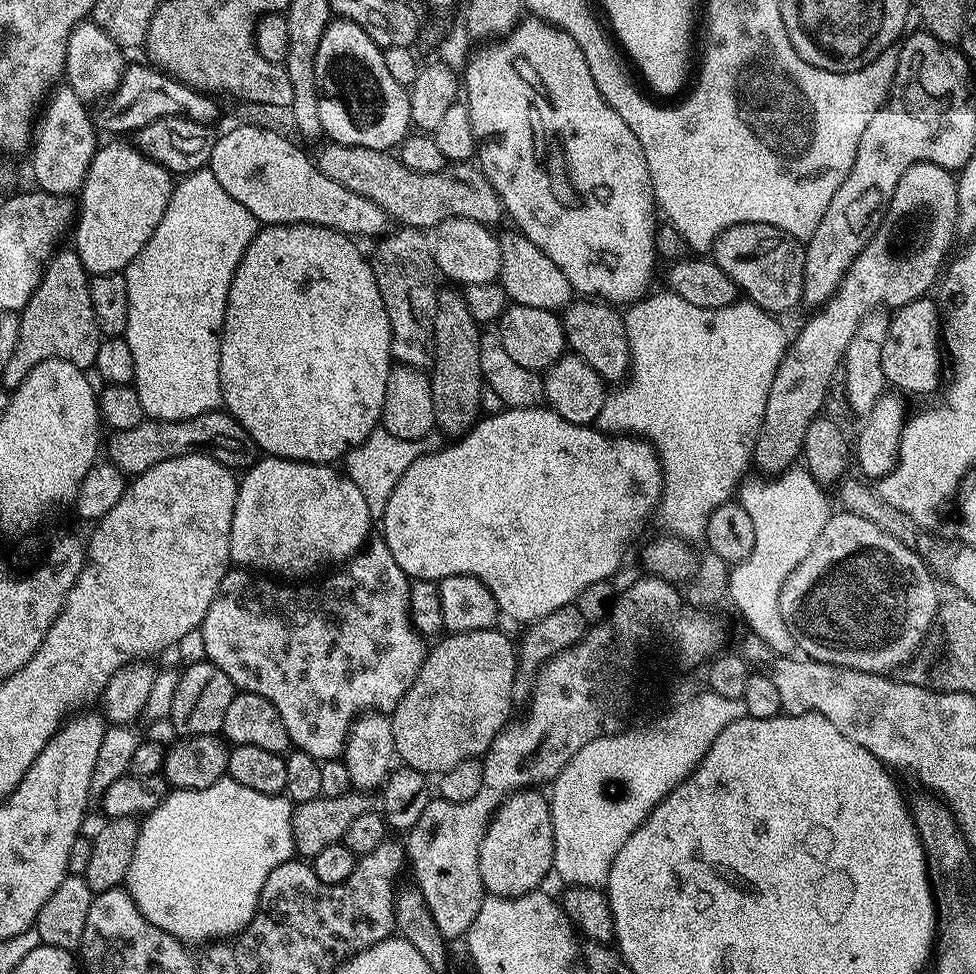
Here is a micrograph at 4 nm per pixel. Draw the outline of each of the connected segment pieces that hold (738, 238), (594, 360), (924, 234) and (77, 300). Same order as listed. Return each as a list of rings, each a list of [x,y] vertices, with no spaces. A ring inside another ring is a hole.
[[[735,224],[725,228],[710,248],[719,268],[766,314],[788,312],[801,303],[804,250],[801,241],[769,224]]]
[[[576,298],[563,309],[562,319],[567,347],[581,356],[603,380],[620,382],[627,377],[632,366],[630,346],[624,317],[613,305],[596,298]]]
[[[921,160],[920,163],[910,166],[906,174],[902,174],[894,190],[894,198],[890,198],[890,206],[884,211],[882,222],[877,226],[868,245],[854,258],[836,293],[813,311],[816,313],[801,326],[797,336],[791,337],[787,350],[783,352],[782,362],[774,374],[774,382],[766,398],[764,421],[756,436],[754,464],[761,468],[757,468],[761,473],[779,474],[797,463],[798,457],[804,451],[806,426],[810,426],[810,422],[821,415],[823,408],[820,407],[828,396],[828,387],[841,371],[846,346],[850,346],[850,340],[854,338],[860,321],[865,320],[871,312],[880,309],[895,310],[931,293],[928,291],[931,290],[932,283],[934,288],[945,267],[944,255],[951,250],[952,239],[957,239],[958,236],[956,219],[960,211],[956,181],[953,169],[943,168],[930,160]]]
[[[75,250],[64,251],[57,251],[48,261],[36,292],[20,312],[18,346],[14,346],[14,354],[2,378],[5,389],[16,389],[31,368],[47,360],[65,360],[82,369],[96,363],[102,337],[90,302],[90,273],[82,266]]]

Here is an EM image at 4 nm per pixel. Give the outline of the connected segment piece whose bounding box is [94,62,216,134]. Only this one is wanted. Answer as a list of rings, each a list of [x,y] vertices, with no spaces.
[[[129,63],[124,69],[118,86],[99,105],[94,112],[94,123],[101,133],[128,132],[135,133],[136,129],[146,126],[163,116],[185,116],[191,120],[198,120],[203,124],[211,125],[216,116],[216,104],[211,95],[189,88],[180,80],[175,80],[166,72],[151,63]]]

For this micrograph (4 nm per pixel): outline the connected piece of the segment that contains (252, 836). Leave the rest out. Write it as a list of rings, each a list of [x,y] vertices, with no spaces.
[[[227,778],[214,782],[214,786],[206,786],[202,790],[178,788],[169,791],[168,797],[153,812],[147,813],[140,820],[138,846],[134,846],[134,862],[130,862],[126,881],[128,893],[132,895],[132,900],[135,901],[141,914],[151,924],[166,930],[166,934],[183,940],[185,945],[200,946],[205,942],[223,940],[229,936],[235,936],[238,932],[243,932],[244,927],[254,918],[262,894],[262,886],[266,886],[266,878],[270,878],[271,872],[278,866],[282,866],[297,855],[294,846],[294,830],[292,829],[293,807],[294,805],[287,795],[258,794],[258,790],[250,790],[250,786],[242,786],[242,782],[234,782]]]

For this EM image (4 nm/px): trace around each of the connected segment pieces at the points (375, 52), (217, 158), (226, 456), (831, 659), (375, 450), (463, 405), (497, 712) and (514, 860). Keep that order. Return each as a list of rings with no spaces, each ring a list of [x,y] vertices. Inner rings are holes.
[[[333,19],[318,42],[318,58],[314,62],[316,93],[318,94],[318,118],[322,122],[322,133],[331,143],[366,146],[370,150],[392,150],[403,142],[413,127],[410,116],[409,89],[398,86],[386,67],[384,49],[372,41],[370,34],[354,22]]]
[[[240,124],[229,132],[221,131],[216,137],[210,167],[222,190],[242,202],[261,225],[317,224],[353,238],[380,238],[387,231],[388,217],[377,204],[326,178],[311,155],[307,156],[298,145],[291,144],[272,128]]]
[[[224,410],[198,414],[185,420],[146,418],[141,424],[134,426],[134,430],[112,432],[109,437],[106,440],[107,459],[128,478],[141,476],[146,470],[150,470],[150,466],[158,466],[158,462],[183,456],[210,455],[219,464],[225,464],[233,470],[247,470],[258,459],[258,449],[250,434],[246,434],[244,427]]]
[[[836,510],[822,526],[822,534],[810,546],[806,558],[782,582],[780,613],[807,659],[859,672],[892,674],[919,652],[934,627],[938,607],[935,583],[933,573],[915,548],[886,534],[870,518]]]
[[[377,426],[363,442],[348,451],[348,455],[343,457],[342,464],[354,486],[362,490],[362,498],[366,498],[370,514],[374,518],[380,518],[386,510],[386,502],[390,502],[394,486],[398,486],[398,478],[406,474],[410,462],[414,462],[419,456],[427,456],[429,452],[436,452],[444,447],[445,443],[445,437],[436,430],[426,433],[420,440],[407,440],[394,438],[394,434],[390,434],[383,426]]]
[[[444,286],[436,294],[434,314],[434,362],[430,369],[432,401],[436,428],[445,437],[465,436],[481,419],[480,395],[485,395],[486,385],[480,365],[481,325],[466,306],[463,291]],[[448,287],[448,288],[444,288]],[[456,291],[456,292],[455,292]]]
[[[493,626],[486,630],[470,630],[469,632],[454,632],[445,635],[445,640],[437,639],[436,645],[427,649],[422,666],[418,670],[418,678],[406,690],[406,694],[398,702],[398,706],[391,712],[392,729],[394,730],[394,746],[396,755],[407,767],[418,770],[425,774],[439,774],[458,766],[458,762],[466,762],[483,757],[488,747],[494,742],[494,738],[500,731],[507,728],[510,723],[512,712],[512,691],[516,688],[518,681],[518,644],[515,639],[511,640],[504,632],[499,632],[499,627]]]
[[[521,790],[507,796],[488,823],[482,838],[478,870],[482,874],[485,893],[494,896],[524,896],[537,891],[554,868],[554,826],[552,825],[552,805],[549,797],[540,790]]]

